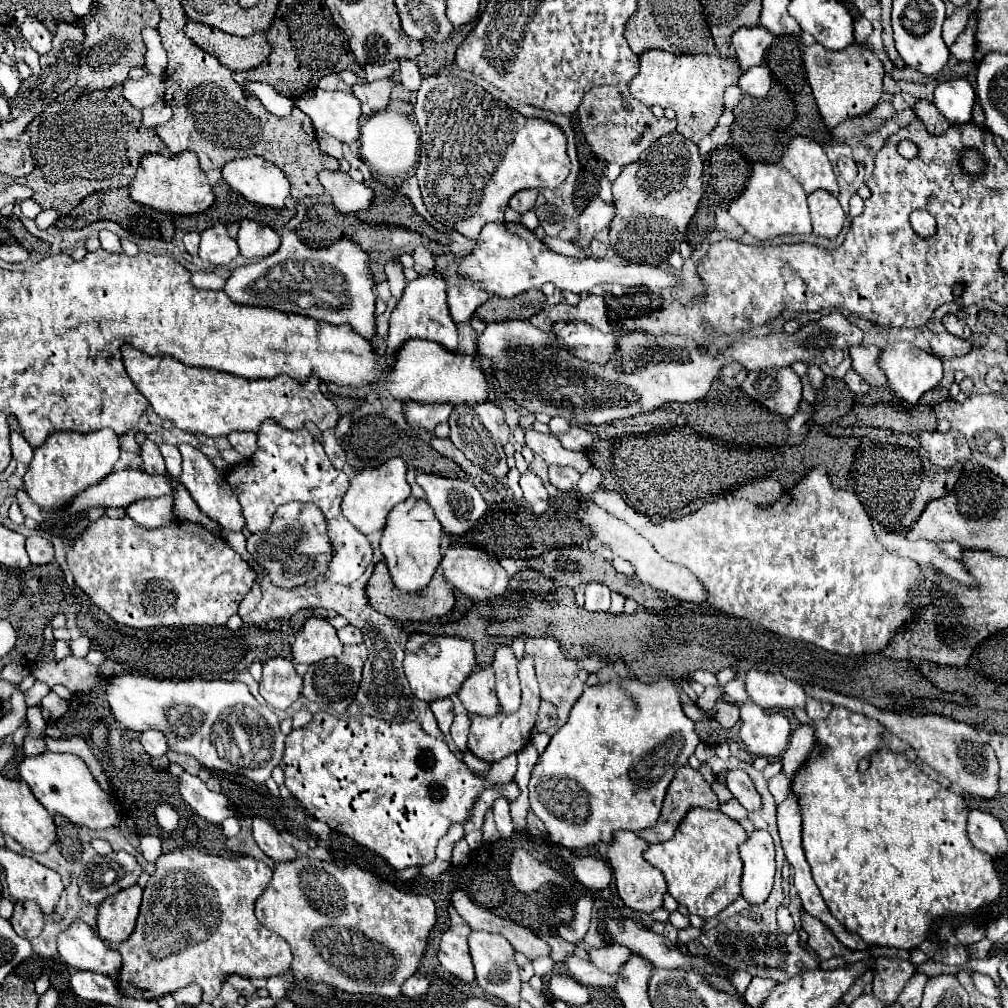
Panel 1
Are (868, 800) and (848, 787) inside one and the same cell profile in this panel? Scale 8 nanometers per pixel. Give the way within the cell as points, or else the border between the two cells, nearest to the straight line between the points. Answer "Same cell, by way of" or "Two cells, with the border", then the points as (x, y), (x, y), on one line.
Same cell, by way of (856, 800)

